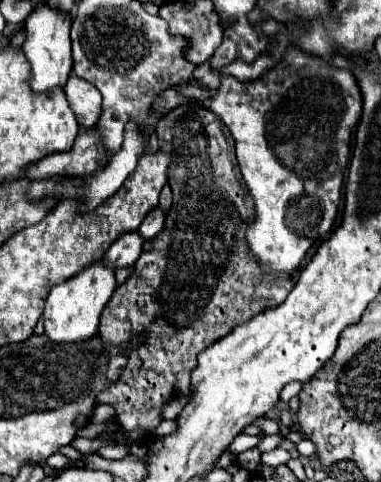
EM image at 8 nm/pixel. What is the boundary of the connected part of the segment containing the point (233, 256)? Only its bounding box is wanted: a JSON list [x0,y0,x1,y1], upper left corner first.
[97,103,291,439]

